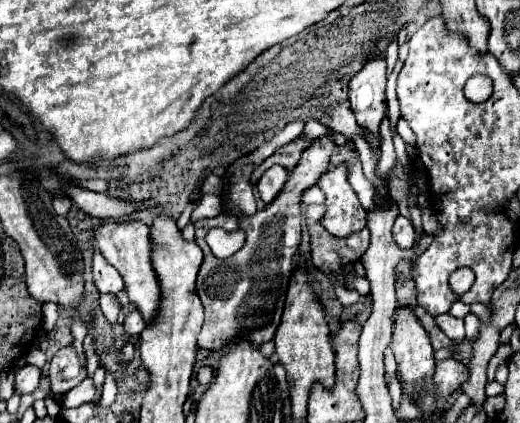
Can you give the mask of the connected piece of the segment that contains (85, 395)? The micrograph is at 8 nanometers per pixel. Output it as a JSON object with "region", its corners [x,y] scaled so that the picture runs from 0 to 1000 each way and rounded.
{"region":[[[165,896],[150,915],[135,920],[131,929],[123,929],[115,957],[119,962],[150,962],[150,957],[158,957],[165,948],[188,948],[188,943],[192,943],[192,929],[181,920],[181,905],[173,896]]]}

